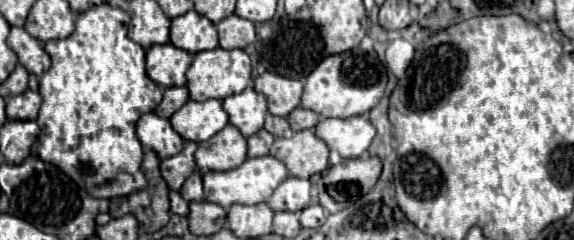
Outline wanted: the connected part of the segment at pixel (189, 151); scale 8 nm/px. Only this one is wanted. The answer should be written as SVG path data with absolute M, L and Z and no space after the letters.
M187 141L185 149L181 153L177 153L175 157L167 157L161 161L161 175L167 181L171 191L179 191L181 185L185 183L185 179L197 169L193 153L197 149L197 143Z

